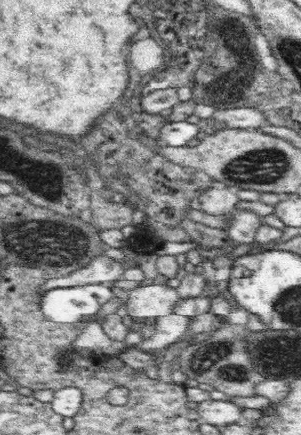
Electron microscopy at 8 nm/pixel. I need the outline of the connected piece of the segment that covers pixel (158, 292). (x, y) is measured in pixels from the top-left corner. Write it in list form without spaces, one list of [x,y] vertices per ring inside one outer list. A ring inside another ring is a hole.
[[[145,283],[129,290],[123,298],[123,306],[131,318],[151,322],[158,317],[169,315],[179,302],[180,295],[177,288],[171,288],[166,283]]]

